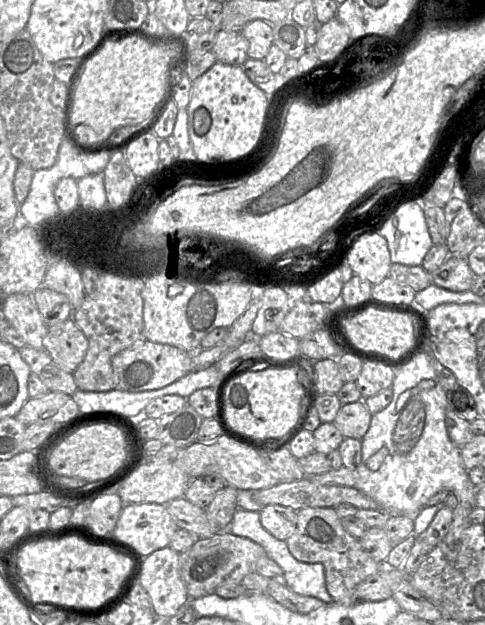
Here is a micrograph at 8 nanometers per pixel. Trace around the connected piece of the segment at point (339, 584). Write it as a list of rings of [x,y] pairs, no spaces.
[[[304,508],[297,511],[297,524],[286,540],[292,556],[303,563],[320,563],[324,567],[326,589],[333,603],[351,606],[356,600],[356,587],[377,574],[384,564],[377,563],[363,548],[360,540],[351,536],[342,526],[334,508]]]

